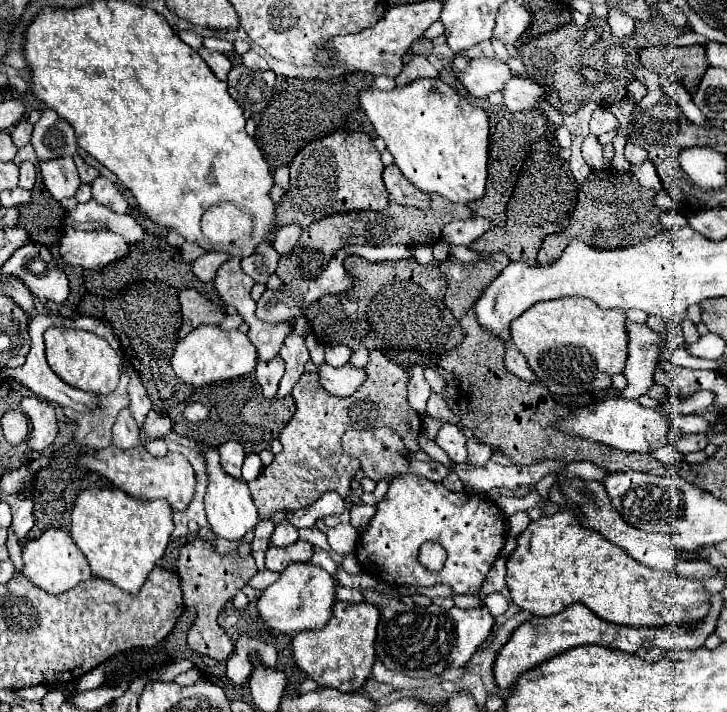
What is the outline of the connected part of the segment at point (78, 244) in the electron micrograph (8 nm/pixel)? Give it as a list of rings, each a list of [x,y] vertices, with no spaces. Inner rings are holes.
[[[107,229],[97,231],[75,231],[63,233],[59,241],[59,255],[65,263],[99,271],[105,265],[125,257],[129,253],[129,243]]]

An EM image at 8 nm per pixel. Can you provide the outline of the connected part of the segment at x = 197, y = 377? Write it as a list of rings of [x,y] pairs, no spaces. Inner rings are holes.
[[[201,325],[177,343],[175,353],[171,357],[171,365],[175,375],[183,383],[199,389],[217,381],[237,379],[253,373],[257,365],[257,355],[255,355],[255,347],[241,331],[223,331],[217,325]]]

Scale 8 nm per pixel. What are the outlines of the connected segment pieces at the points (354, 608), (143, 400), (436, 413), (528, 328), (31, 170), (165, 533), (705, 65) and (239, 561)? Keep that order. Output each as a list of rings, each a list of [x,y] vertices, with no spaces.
[[[337,601],[333,605],[333,617],[327,627],[319,631],[303,631],[293,637],[295,663],[323,687],[333,687],[343,693],[355,693],[371,677],[375,663],[375,633],[377,633],[379,609],[371,603],[347,603]]]
[[[123,366],[122,370],[126,371],[130,377],[129,399],[131,399],[131,403],[129,403],[129,409],[133,411],[133,417],[137,419],[137,423],[141,425],[145,421],[147,413],[151,411],[151,399],[147,397],[147,391],[135,369],[132,366]]]
[[[431,393],[429,403],[427,403],[427,413],[429,413],[431,417],[445,419],[445,421],[449,421],[449,423],[457,423],[457,417],[449,411],[449,407],[445,405],[445,401],[443,401],[437,393]]]
[[[561,297],[561,299],[537,303],[535,307],[519,315],[511,323],[511,335],[513,335],[513,343],[527,357],[527,363],[531,365],[539,381],[553,395],[573,395],[573,393],[607,389],[611,383],[605,383],[605,377],[611,377],[625,369],[627,343],[629,343],[625,321],[627,321],[627,315],[621,309],[603,311],[601,307],[597,307],[597,303],[585,297]]]
[[[23,161],[19,165],[21,169],[21,177],[19,177],[19,187],[21,189],[33,189],[35,185],[35,179],[37,179],[37,171],[35,171],[35,165],[31,161]]]
[[[91,487],[83,493],[79,493],[71,519],[73,519],[71,537],[73,537],[75,545],[81,549],[81,553],[87,557],[93,575],[111,581],[113,585],[121,587],[127,593],[137,593],[141,589],[147,575],[153,571],[155,563],[163,557],[167,543],[171,539],[171,533],[175,529],[173,509],[169,507],[169,503],[165,503],[163,499],[161,501],[133,499],[131,495],[127,495],[119,489],[113,489],[113,487],[103,487],[103,489]]]
[[[703,45],[643,47],[639,51],[639,59],[643,67],[653,69],[659,75],[661,73],[669,75],[669,79],[687,87],[687,91],[697,91],[699,81],[709,69],[709,61]]]
[[[193,539],[185,543],[185,547],[179,553],[177,559],[177,574],[183,589],[183,603],[185,607],[193,607],[197,611],[197,619],[187,635],[187,643],[193,651],[199,655],[207,655],[217,661],[225,661],[233,653],[233,641],[231,637],[219,629],[217,615],[223,609],[227,601],[233,599],[233,595],[247,585],[247,581],[257,573],[255,561],[251,555],[239,557],[239,553],[233,555],[219,555],[215,547],[205,539]]]

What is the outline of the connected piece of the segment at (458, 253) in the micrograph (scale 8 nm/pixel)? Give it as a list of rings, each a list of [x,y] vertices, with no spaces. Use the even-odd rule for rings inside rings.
[[[450,246],[449,252],[455,259],[461,261],[462,263],[475,263],[482,258],[482,254],[479,255],[472,249],[465,246]]]

